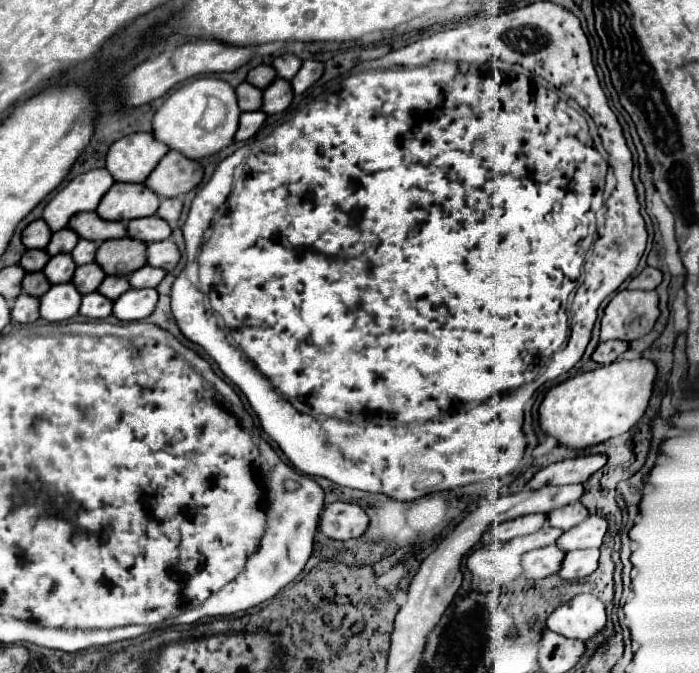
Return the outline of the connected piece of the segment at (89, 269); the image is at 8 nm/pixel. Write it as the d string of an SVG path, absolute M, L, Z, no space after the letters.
M89 263L89 265L81 265L75 269L73 285L77 287L77 291L81 295L87 295L87 293L97 291L97 287L101 285L103 279L105 279L103 269L97 263Z

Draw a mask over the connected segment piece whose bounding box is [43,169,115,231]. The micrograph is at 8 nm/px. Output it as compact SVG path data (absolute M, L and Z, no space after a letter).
M93 169L81 177L73 177L45 207L43 221L51 231L59 231L67 221L81 211L95 211L101 197L113 185L113 177L107 169Z

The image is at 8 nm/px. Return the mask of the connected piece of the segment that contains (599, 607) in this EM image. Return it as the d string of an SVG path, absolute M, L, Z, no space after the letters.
M579 593L547 617L547 627L559 635L585 641L599 635L605 621L605 603L597 595Z

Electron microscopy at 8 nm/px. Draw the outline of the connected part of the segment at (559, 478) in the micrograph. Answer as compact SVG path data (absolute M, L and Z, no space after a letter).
M585 455L575 459L565 459L537 471L527 483L529 489L541 489L545 485L573 485L585 483L595 471L605 465L605 455Z

